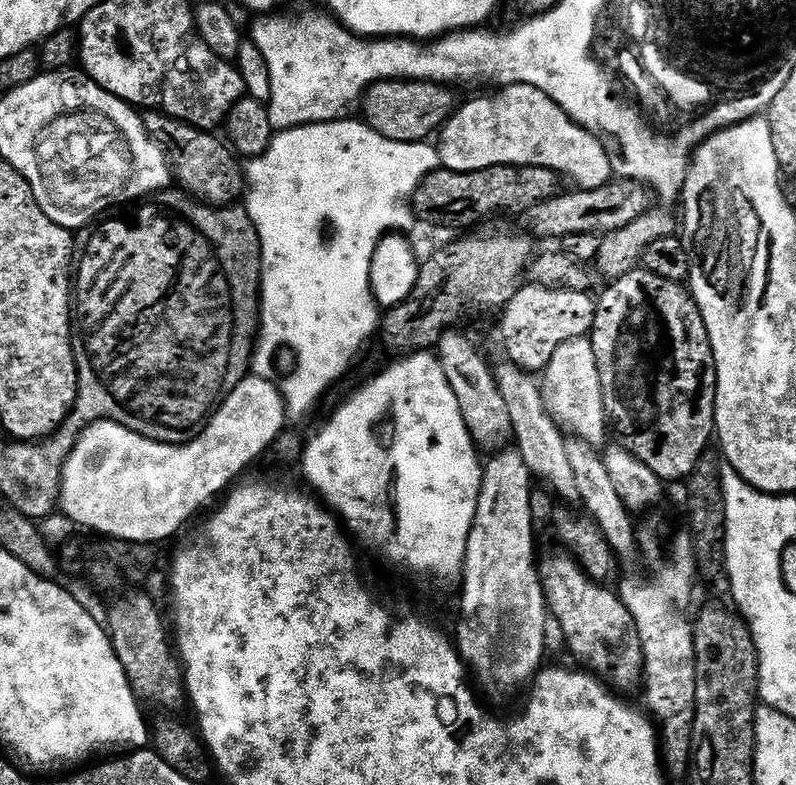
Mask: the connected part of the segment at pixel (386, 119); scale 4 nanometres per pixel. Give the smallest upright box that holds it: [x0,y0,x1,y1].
[367,80,457,142]

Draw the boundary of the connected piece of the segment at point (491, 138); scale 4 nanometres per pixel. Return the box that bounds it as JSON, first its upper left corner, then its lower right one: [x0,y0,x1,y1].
[446,84,614,189]

